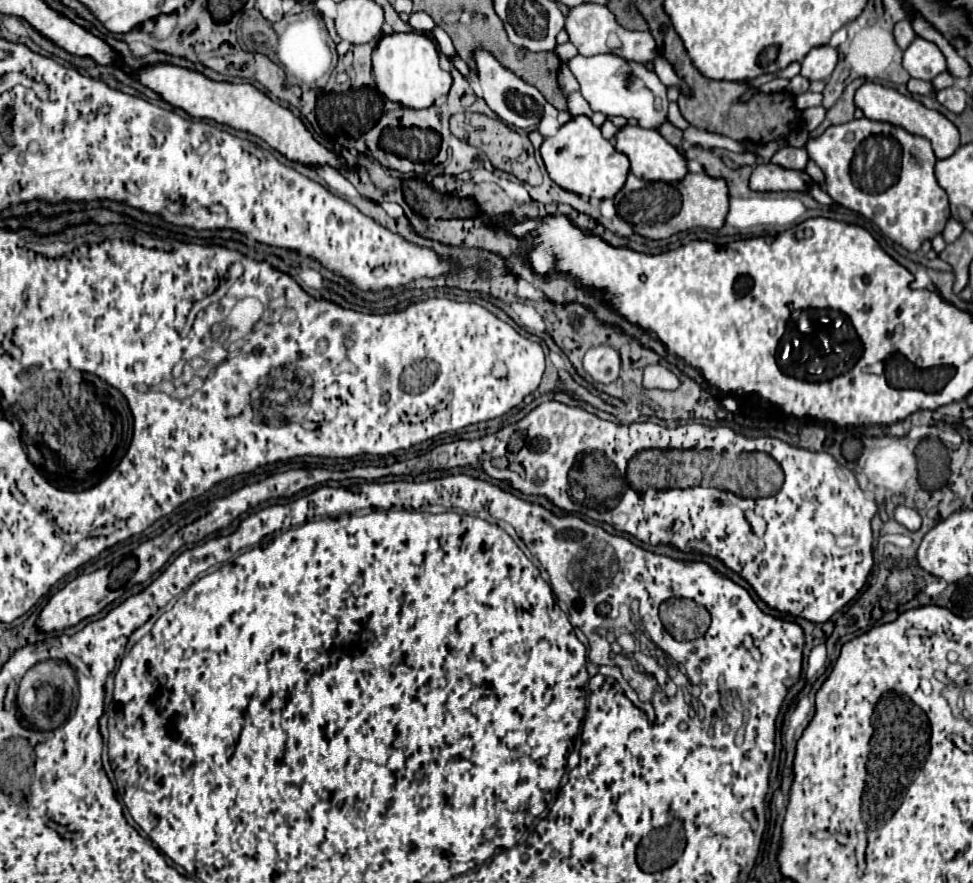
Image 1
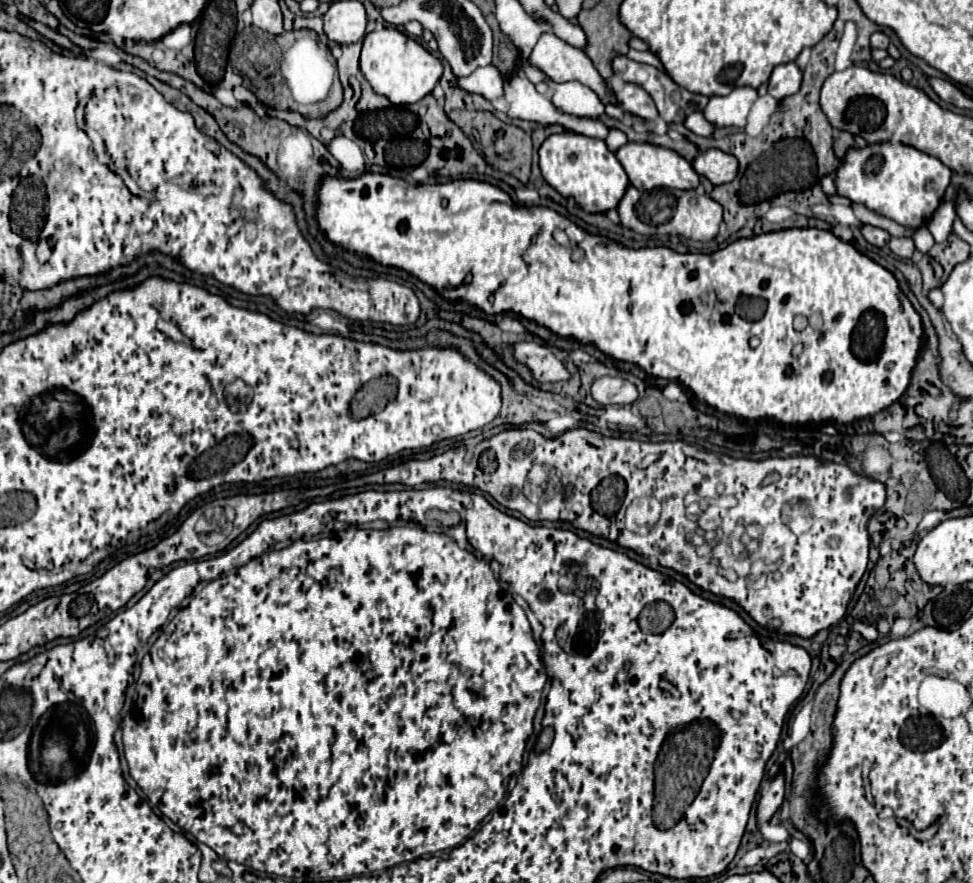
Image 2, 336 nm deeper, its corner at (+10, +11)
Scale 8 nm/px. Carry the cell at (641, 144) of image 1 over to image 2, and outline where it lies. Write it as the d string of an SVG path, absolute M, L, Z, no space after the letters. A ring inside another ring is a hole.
M626 143L624 147L618 149L616 157L622 163L630 183L636 189L642 189L642 191L652 191L652 189L690 191L690 189L696 189L700 185L700 175L692 169L692 165L682 155L674 153L672 149L656 147L650 143Z

